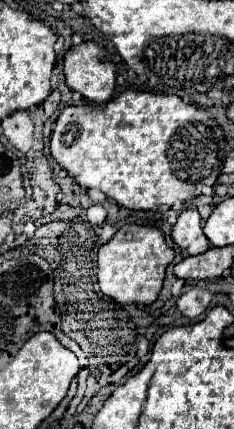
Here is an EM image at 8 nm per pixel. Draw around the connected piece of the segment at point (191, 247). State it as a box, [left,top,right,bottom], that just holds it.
[172,208,210,256]

